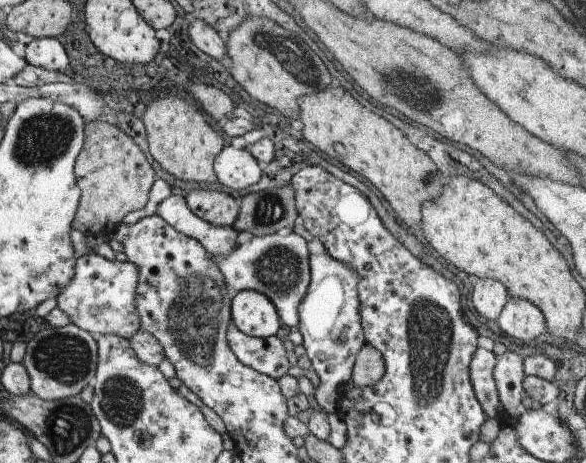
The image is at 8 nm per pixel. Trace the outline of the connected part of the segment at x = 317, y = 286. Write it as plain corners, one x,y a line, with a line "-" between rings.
328,252
313,254
311,265
312,285
309,285
308,295
299,307
298,330
302,335
309,366
320,377
315,400
325,413
340,413
337,410
340,395
336,388
349,383
357,354
367,343
360,317
360,276

